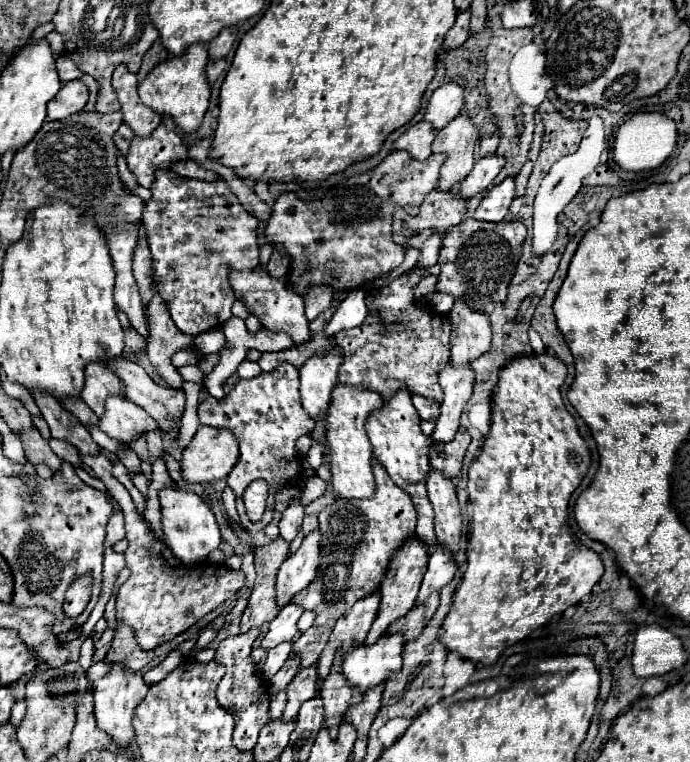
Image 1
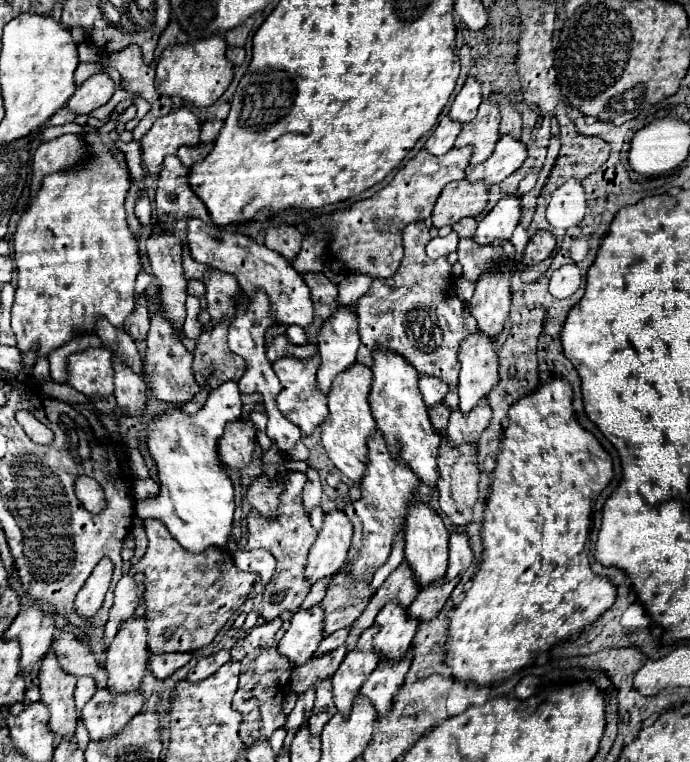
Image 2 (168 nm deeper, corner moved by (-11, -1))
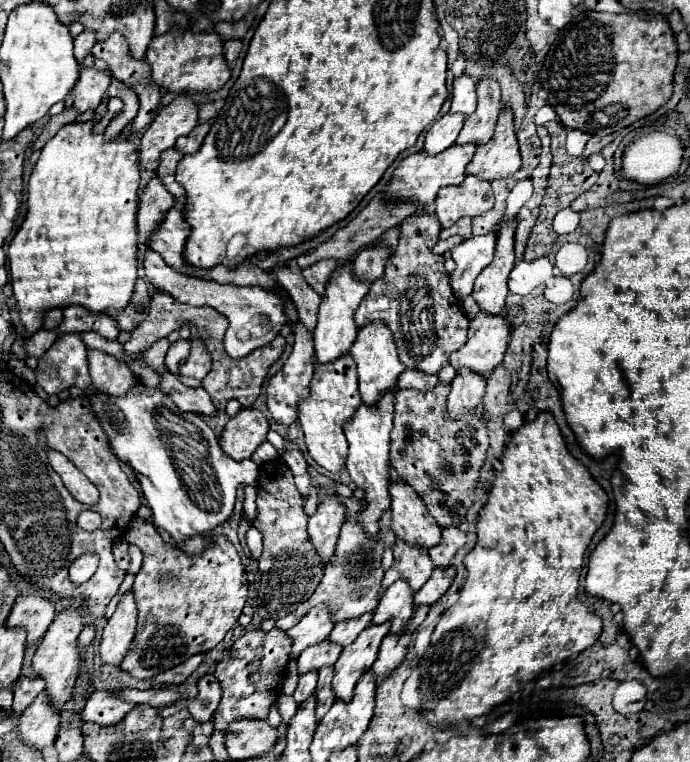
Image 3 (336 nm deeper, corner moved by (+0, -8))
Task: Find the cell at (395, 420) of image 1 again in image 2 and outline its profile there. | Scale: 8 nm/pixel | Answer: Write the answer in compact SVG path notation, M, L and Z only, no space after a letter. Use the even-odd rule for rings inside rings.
M376 346L372 352L372 388L370 388L370 410L376 420L378 430L388 440L388 446L398 456L400 462L408 464L412 472L428 484L434 484L438 478L436 472L436 456L440 436L432 432L432 422L428 420L426 404L418 390L418 372L416 368L398 352L390 348ZM400 448L400 452L398 452Z

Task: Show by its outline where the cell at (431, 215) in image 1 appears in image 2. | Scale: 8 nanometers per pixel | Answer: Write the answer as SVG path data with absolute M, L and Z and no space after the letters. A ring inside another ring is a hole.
M452 182L448 184L432 212L432 220L436 228L452 226L464 216L478 218L488 204L488 184L484 182Z

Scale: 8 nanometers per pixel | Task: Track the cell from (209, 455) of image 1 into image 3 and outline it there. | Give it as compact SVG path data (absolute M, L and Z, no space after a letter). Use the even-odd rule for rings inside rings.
M241 409L237 417L229 419L221 437L219 445L225 455L235 461L249 459L259 443L265 441L269 431L269 423L261 411L255 409Z

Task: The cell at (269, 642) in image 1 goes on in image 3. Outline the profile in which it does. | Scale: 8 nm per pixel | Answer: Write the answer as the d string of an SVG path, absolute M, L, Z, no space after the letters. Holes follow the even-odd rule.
M315 605L295 627L285 631L293 641L289 659L297 659L297 655L301 655L305 647L325 641L331 629L333 629L333 621L329 609L325 605Z

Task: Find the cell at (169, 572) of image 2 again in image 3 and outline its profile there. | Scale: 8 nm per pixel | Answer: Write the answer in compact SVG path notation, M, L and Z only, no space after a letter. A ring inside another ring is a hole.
M137 517L125 539L141 549L143 565L131 589L139 609L137 633L121 669L137 679L151 679L223 641L245 605L247 577L235 547L225 537L213 537L215 545L201 555L187 555L165 543L157 529Z

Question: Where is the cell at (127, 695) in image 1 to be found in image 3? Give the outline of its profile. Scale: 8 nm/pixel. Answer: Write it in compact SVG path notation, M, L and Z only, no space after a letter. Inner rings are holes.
M127 591L121 597L117 611L107 621L103 635L101 635L99 655L101 655L103 665L119 667L121 659L125 659L125 653L129 651L133 643L135 627L137 627L137 607L133 601L133 593Z

